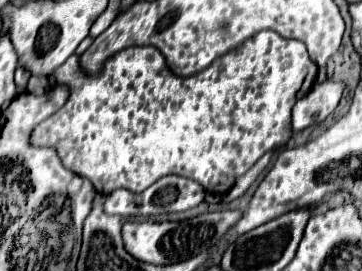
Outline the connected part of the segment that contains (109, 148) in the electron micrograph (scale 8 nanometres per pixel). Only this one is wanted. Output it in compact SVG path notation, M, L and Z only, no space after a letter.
M260 31L192 77L174 75L166 65L166 57L151 45L118 51L94 75L86 75L80 57L72 55L50 77L52 85L64 85L70 91L68 101L36 125L30 145L56 149L62 165L90 179L100 195L110 195L116 189L140 193L168 173L194 179L208 193L224 195L266 151L290 139L290 111L298 97L312 89L316 73L318 67L310 61L306 45L298 39L284 39L274 31Z

